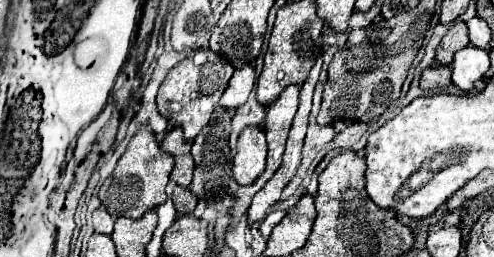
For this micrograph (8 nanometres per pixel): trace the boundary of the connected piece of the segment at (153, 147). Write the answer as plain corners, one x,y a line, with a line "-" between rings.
144,125
130,139
128,149
120,157
114,173
100,187
98,197
112,217
138,219
146,211
150,211
156,205
162,205
166,201
166,191
164,189
166,189
166,183
170,179
170,171
173,167
173,156
162,151
154,133
152,133
152,129
148,125

